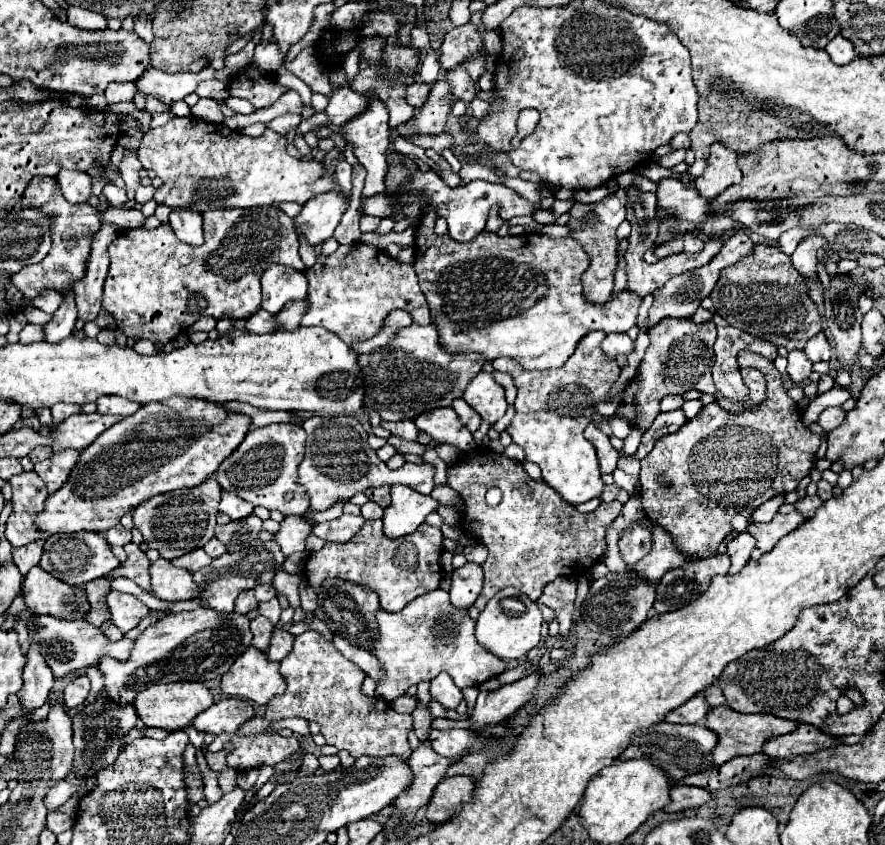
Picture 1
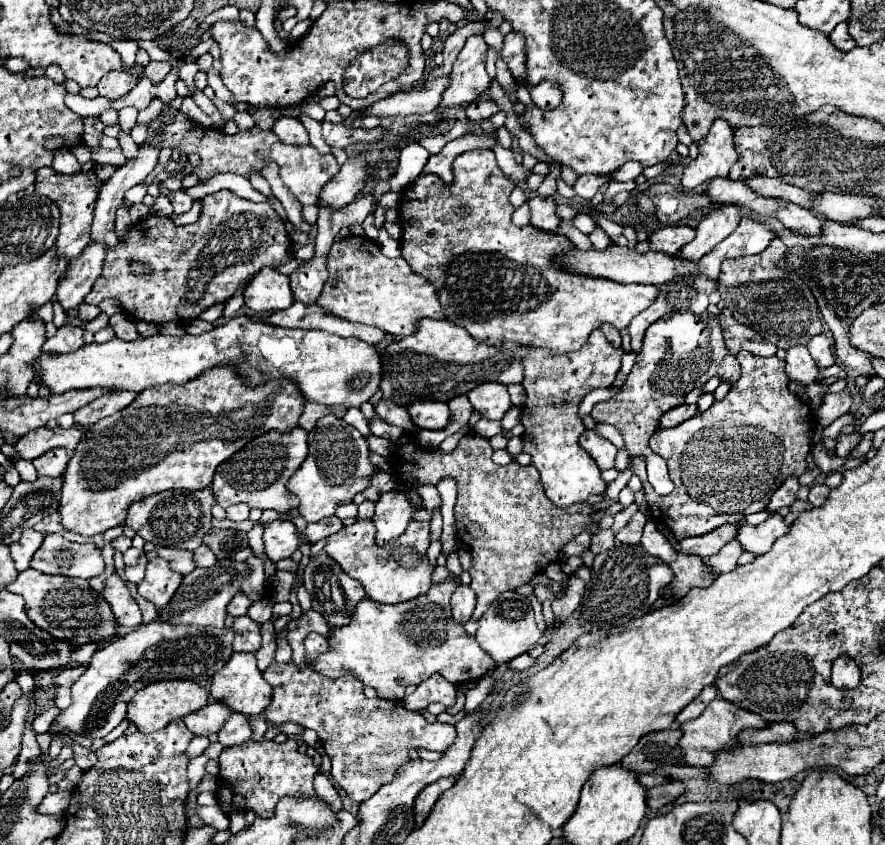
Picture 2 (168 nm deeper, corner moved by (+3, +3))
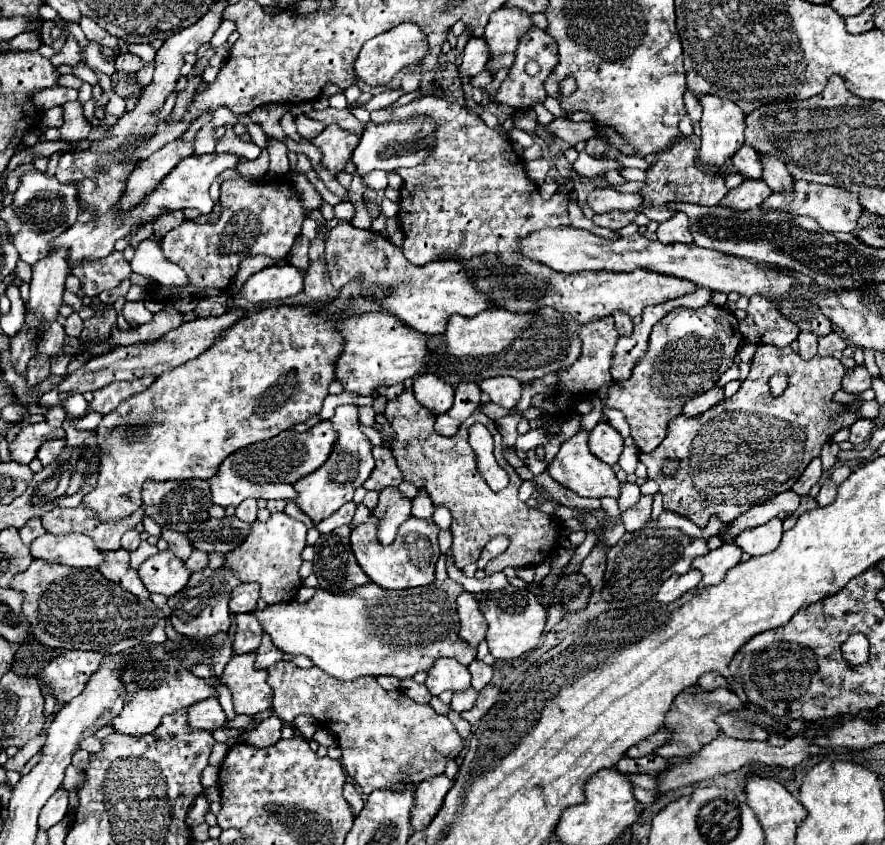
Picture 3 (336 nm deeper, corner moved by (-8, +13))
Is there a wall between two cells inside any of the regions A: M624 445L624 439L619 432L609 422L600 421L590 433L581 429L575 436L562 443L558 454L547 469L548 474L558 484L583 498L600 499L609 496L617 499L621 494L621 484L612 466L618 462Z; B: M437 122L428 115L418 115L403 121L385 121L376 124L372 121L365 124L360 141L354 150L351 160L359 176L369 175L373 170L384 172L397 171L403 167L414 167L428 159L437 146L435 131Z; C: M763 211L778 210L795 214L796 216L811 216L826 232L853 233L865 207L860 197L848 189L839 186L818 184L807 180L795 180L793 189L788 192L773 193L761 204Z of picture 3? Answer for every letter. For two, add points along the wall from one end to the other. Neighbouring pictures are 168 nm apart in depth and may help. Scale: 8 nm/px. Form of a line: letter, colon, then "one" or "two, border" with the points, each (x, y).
A: two, border (589, 433), (587, 435), (588, 448), (597, 457), (611, 466)
B: one
C: one

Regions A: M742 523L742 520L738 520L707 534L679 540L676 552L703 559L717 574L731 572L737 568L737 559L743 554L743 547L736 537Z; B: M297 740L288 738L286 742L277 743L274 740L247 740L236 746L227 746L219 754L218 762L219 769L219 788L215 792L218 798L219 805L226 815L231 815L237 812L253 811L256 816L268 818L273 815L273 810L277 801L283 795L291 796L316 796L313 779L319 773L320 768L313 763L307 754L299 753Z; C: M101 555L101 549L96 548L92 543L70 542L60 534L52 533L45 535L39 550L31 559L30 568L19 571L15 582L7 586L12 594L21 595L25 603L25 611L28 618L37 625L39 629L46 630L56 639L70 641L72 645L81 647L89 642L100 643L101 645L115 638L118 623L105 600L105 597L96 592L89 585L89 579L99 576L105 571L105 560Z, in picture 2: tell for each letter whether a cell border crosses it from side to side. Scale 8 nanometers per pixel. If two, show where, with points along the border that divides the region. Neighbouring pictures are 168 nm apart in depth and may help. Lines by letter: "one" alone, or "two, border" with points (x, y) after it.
A: two, border (735, 537), (729, 540), (717, 553), (701, 558)
B: one
C: two, border (30, 567), (44, 573), (81, 577), (88, 581)

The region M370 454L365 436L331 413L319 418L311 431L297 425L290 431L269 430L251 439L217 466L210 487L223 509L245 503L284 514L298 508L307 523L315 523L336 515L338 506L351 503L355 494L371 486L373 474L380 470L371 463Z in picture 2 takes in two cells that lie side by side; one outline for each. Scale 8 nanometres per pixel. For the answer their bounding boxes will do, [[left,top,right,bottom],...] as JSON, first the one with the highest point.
[[287,414,379,523],[212,427,308,514]]

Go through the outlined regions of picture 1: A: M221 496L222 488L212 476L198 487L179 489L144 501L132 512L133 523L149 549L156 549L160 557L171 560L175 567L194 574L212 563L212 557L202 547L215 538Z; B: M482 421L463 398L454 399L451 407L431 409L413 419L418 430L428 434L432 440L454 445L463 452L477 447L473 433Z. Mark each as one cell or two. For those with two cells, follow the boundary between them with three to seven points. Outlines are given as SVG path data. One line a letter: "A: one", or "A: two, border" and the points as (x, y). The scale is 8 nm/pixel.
A: two, border (201, 548), (194, 548), (190, 552), (181, 554), (171, 560)
B: two, border (451, 407), (459, 420), (472, 433)

